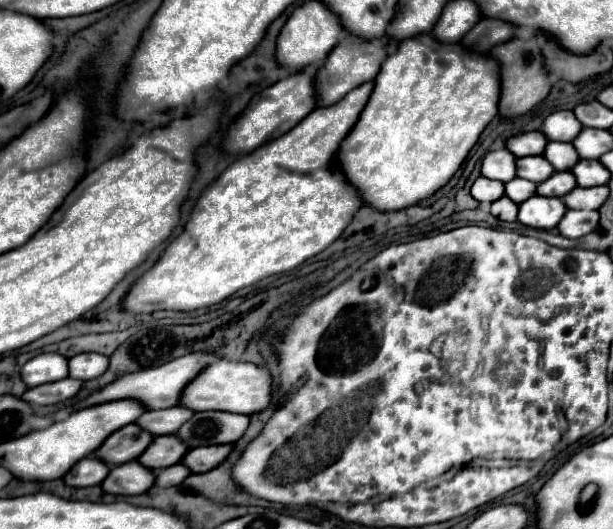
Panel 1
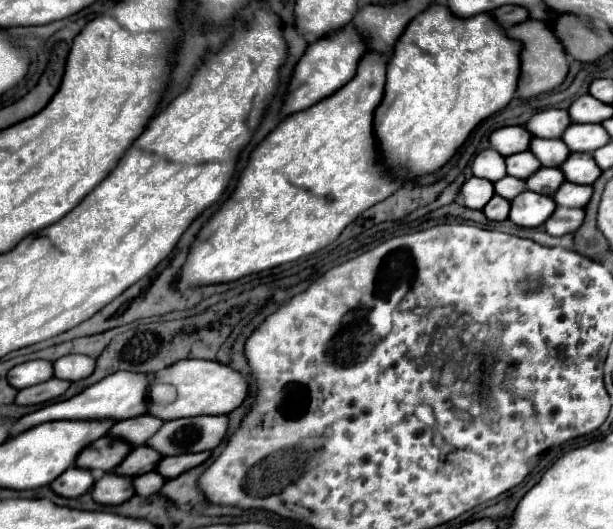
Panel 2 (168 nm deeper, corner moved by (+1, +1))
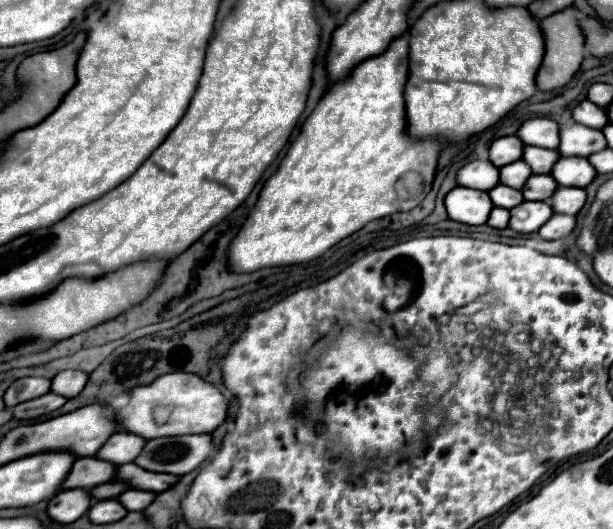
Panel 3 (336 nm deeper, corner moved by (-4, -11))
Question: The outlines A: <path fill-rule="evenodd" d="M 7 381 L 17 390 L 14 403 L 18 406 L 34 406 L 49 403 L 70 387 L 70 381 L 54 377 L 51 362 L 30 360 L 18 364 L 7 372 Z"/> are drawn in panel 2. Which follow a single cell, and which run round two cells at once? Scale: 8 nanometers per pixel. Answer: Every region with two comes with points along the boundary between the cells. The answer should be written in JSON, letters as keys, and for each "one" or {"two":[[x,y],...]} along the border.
{"A":{"two":[[53,377],[23,387],[17,391]]}}

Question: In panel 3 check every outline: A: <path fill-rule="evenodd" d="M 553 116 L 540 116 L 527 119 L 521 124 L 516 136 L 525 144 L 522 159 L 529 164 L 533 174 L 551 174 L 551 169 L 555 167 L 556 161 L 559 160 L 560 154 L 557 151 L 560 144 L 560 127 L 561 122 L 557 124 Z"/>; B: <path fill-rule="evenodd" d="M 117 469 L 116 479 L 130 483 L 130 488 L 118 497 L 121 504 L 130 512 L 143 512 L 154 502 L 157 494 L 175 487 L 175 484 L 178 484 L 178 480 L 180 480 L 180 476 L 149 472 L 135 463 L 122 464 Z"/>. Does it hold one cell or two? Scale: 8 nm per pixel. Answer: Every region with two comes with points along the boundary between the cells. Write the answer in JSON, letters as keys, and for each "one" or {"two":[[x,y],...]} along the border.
{"A":{"two":[[525,145],[536,145],[556,150]]},"B":{"two":[[130,487],[147,489],[156,494]]}}

